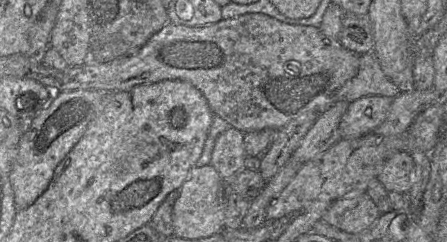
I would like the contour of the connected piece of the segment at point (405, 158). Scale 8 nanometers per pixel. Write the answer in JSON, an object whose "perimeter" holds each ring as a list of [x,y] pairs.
{"perimeter":[[[409,152],[393,154],[382,166],[378,177],[388,190],[408,193],[417,182],[417,163]]]}

